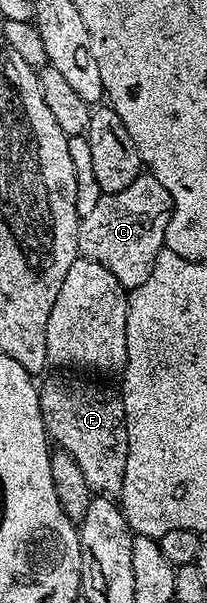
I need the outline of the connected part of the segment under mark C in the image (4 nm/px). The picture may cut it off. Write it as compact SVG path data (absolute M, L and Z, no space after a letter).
M142 173L127 189L119 193L102 194L99 205L86 219L80 220L78 252L84 258L103 265L119 281L119 285L132 289L143 285L155 269L155 257L165 247L165 230L169 224L169 213L173 210L171 193L159 185L154 175Z

